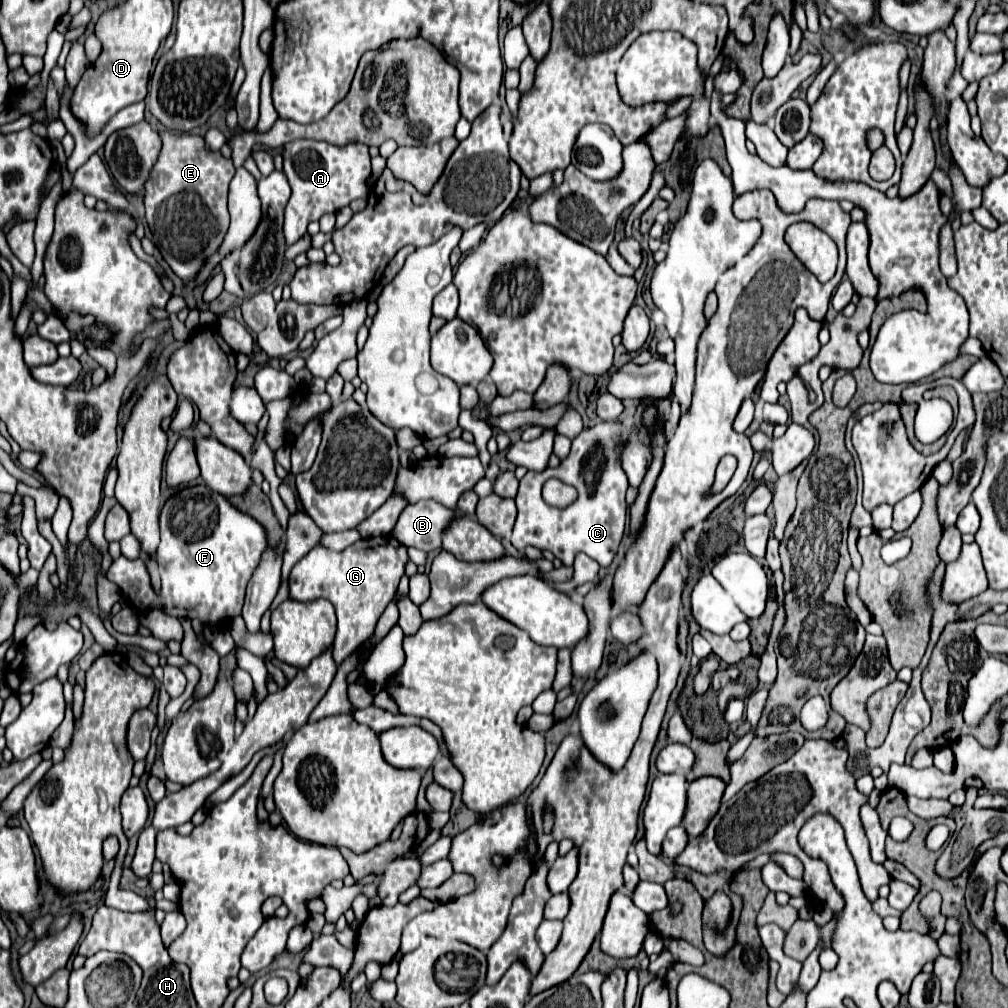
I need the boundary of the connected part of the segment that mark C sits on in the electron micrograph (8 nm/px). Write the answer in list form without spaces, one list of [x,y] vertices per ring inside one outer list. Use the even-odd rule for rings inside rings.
[[[601,422],[591,428],[585,428],[575,440],[571,454],[561,460],[559,468],[545,468],[543,472],[527,472],[521,478],[519,492],[517,492],[517,520],[513,526],[511,534],[511,544],[517,550],[525,550],[527,546],[535,546],[539,550],[551,550],[559,560],[563,560],[565,566],[571,566],[575,556],[579,552],[595,558],[601,566],[609,566],[619,550],[623,532],[625,532],[625,522],[627,522],[627,504],[625,504],[625,492],[627,492],[627,478],[623,478],[621,470],[621,450],[623,444],[629,442],[631,438],[641,438],[633,426],[625,426],[623,422]],[[549,478],[559,478],[561,482],[567,482],[577,490],[577,500],[569,504],[567,508],[553,508],[545,500],[541,500],[541,486]]]

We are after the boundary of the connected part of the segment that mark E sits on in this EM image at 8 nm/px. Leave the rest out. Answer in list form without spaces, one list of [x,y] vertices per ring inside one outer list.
[[[161,132],[161,138],[163,138],[161,156],[153,166],[153,176],[149,178],[149,184],[145,186],[145,216],[153,232],[153,244],[159,248],[163,260],[171,266],[171,270],[179,278],[193,280],[203,270],[207,258],[219,252],[223,238],[229,230],[227,192],[229,192],[229,182],[235,176],[235,166],[233,160],[225,158],[219,150],[207,150],[205,140],[201,136],[189,136],[189,134],[175,136],[171,132]]]

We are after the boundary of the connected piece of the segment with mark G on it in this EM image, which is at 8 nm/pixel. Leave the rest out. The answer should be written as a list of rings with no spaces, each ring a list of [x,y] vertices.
[[[379,536],[359,540],[341,552],[319,544],[293,566],[289,574],[289,598],[299,602],[325,598],[337,610],[337,638],[333,644],[333,660],[337,666],[359,650],[369,636],[373,636],[379,616],[397,592],[407,560],[409,556],[403,544],[391,536]]]

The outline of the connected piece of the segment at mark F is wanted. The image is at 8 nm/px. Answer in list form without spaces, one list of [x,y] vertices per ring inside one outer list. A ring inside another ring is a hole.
[[[205,484],[177,490],[165,502],[159,516],[159,524],[161,524],[161,542],[157,548],[157,560],[159,560],[159,572],[161,572],[161,592],[153,592],[147,566],[141,558],[129,560],[121,554],[109,566],[107,578],[119,586],[121,594],[125,594],[123,600],[139,612],[161,610],[163,614],[175,616],[175,618],[199,618],[205,624],[225,624],[233,616],[239,616],[245,600],[247,582],[257,570],[263,558],[263,552],[271,548],[267,542],[267,530],[253,516],[237,510],[225,496],[213,492]]]

